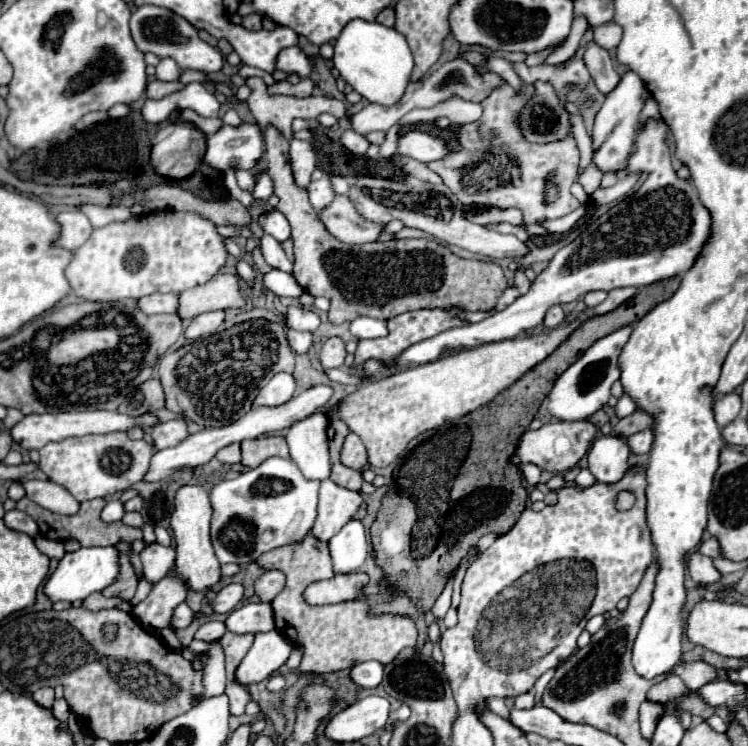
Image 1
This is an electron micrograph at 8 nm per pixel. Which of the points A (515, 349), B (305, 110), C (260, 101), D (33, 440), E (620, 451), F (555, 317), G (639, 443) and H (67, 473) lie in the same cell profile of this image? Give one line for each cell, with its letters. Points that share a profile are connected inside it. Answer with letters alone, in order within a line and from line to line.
A
B C
D
E
F
G
H

